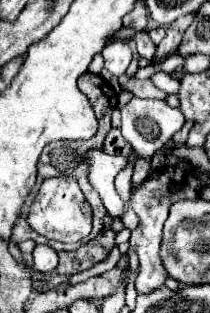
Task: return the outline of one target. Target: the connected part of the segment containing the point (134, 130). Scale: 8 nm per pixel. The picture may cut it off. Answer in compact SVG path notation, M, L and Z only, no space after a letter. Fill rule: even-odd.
M132 98L122 110L122 136L124 140L146 160L154 156L186 122L184 114L178 108L168 106L164 100L142 100Z

